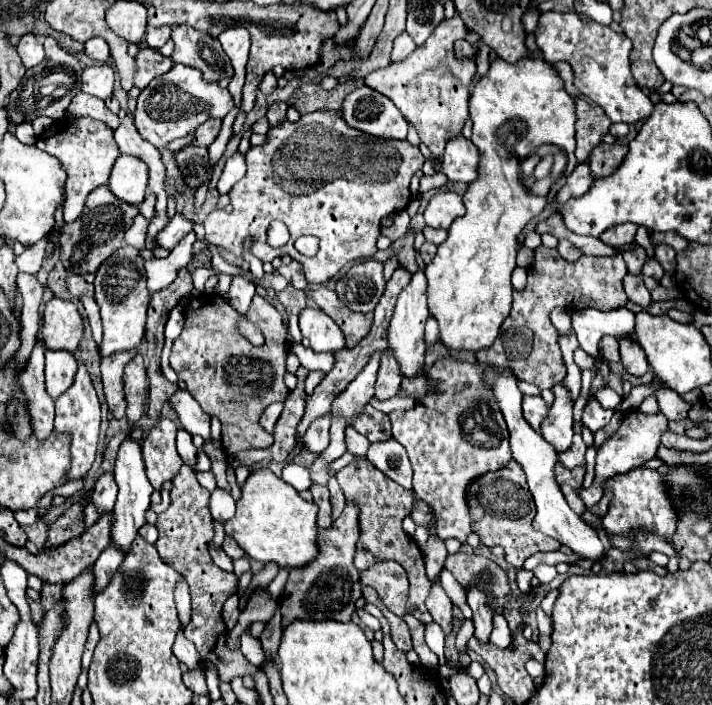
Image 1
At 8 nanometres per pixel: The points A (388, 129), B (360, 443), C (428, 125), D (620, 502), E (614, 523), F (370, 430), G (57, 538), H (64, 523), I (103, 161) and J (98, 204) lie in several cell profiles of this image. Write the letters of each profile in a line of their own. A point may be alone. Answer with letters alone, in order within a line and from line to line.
A
B
C
D E
F
G H
I
J

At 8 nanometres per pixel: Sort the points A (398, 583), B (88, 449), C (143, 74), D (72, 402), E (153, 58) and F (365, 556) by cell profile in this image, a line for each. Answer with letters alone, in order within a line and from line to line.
A
B D
C E
F

